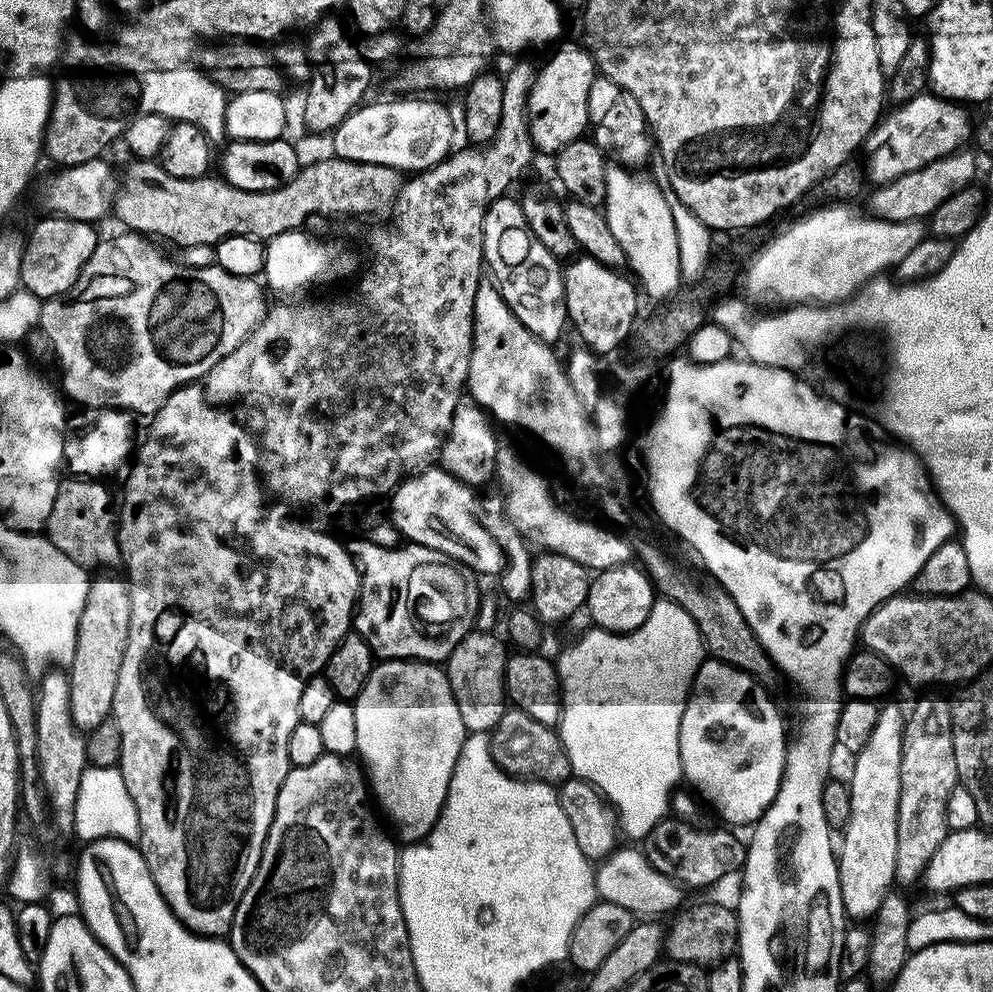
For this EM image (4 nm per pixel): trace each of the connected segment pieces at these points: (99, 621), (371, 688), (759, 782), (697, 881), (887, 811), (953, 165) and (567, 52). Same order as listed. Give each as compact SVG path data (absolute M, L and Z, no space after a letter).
M100 580L91 585L88 598L77 622L76 649L66 668L68 678L68 701L72 711L72 721L81 733L91 734L96 727L105 723L112 715L112 702L116 693L116 671L124 662L124 650L128 647L128 627L130 626L130 610L132 601L127 587L119 588L112 580Z
M384 660L377 663L366 686L356 695L354 722L358 726L356 752L361 756L359 759L366 769L366 780L375 803L382 812L384 807L383 815L388 815L400 827L401 841L423 840L432 831L440 817L440 811L444 809L452 771L460 757L466 735L445 673L428 662Z
M708 658L697 670L690 695L684 701L680 727L682 776L700 791L699 799L704 799L725 820L725 825L755 825L760 815L774 802L780 789L784 773L786 735L784 736L784 720L772 700L775 699L739 668Z
M665 818L644 837L642 851L662 875L671 877L677 885L689 884L692 888L704 888L707 884L718 883L727 872L732 872L735 868L736 871L743 869L746 859L745 845L739 844L730 833L723 832L728 830L720 828L706 832L702 828L695 828L692 822Z
M884 704L878 714L878 722L874 722L874 734L870 734L870 742L866 742L866 746L862 746L862 750L855 753L852 764L852 780L850 779L850 818L848 825L842 830L844 841L838 844L838 863L840 865L840 893L844 899L845 905L852 904L872 904L879 906L883 902L883 898L893 887L896 880L896 858L898 856L898 802L900 801L900 771L902 770L902 746L904 745L904 721L906 719L905 709L900 709L896 704Z
M968 151L951 152L949 156L938 158L910 174L902 174L897 180L879 185L872 196L872 208L876 211L873 213L880 218L892 218L902 214L903 219L915 221L931 216L934 210L938 210L938 206L942 206L942 202L946 202L946 198L958 194L973 183L977 153Z
M568 44L558 49L549 58L548 65L535 73L528 94L528 130L533 144L541 153L555 154L589 131L588 95L592 92L594 61L591 51L581 48Z

